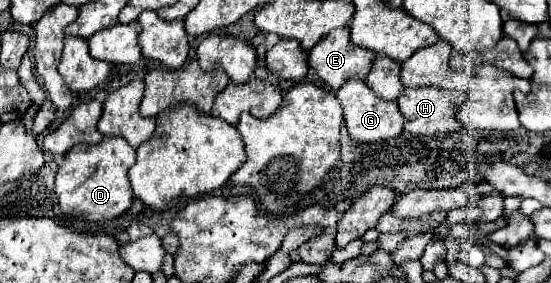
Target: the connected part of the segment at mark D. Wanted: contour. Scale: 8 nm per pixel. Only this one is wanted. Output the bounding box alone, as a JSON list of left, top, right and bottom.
[54,137,136,221]

